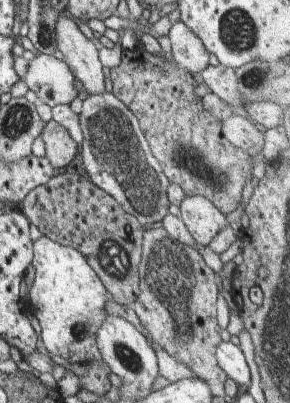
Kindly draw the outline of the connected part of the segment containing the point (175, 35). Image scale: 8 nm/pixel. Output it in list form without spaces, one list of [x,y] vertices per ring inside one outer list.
[[[175,22],[169,32],[173,61],[189,73],[201,73],[209,65],[210,55],[201,40],[183,24]]]

